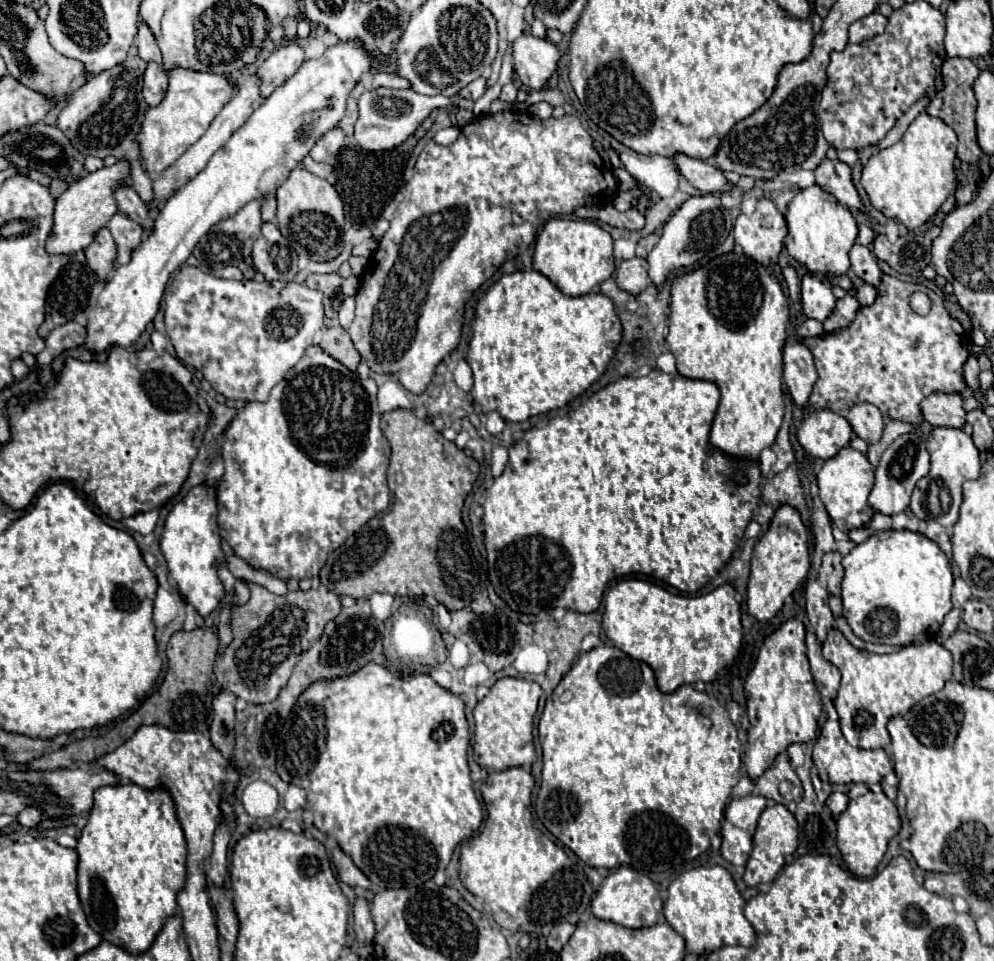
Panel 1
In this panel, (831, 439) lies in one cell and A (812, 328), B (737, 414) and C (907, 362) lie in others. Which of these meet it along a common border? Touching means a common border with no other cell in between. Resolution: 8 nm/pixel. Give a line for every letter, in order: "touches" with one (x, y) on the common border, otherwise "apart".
A: apart
B: apart
C: touches (828, 409)

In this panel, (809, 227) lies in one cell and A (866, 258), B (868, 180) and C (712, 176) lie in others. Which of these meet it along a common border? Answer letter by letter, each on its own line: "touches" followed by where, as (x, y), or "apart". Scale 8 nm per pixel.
A: touches (849, 258)
B: apart
C: apart

